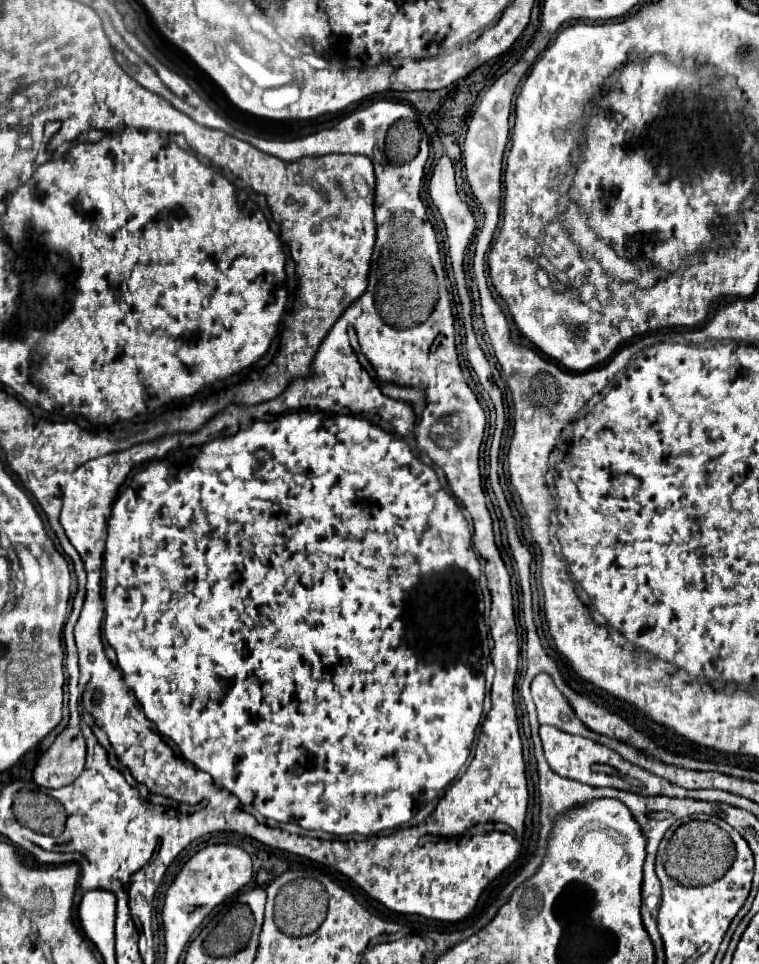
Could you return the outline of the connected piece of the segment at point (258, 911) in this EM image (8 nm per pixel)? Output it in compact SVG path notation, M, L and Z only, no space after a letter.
M253 889L249 893L243 893L237 897L237 901L243 901L245 905L249 905L249 909L255 917L255 925L263 921L263 909L265 909L265 891L263 889Z

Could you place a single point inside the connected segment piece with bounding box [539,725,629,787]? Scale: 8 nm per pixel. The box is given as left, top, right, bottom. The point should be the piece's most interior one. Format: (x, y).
(577, 758)

